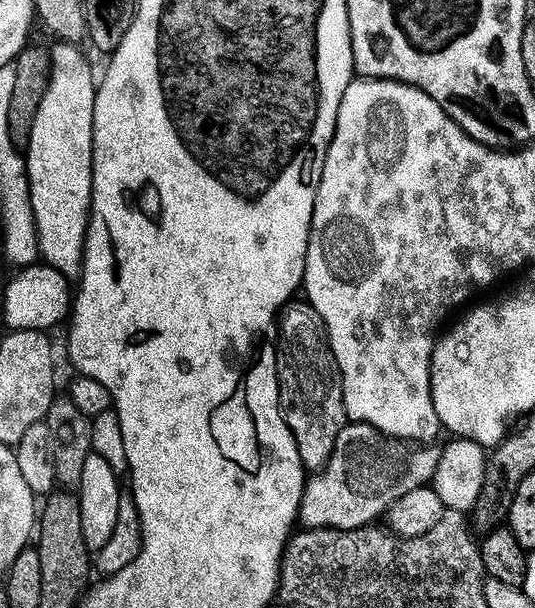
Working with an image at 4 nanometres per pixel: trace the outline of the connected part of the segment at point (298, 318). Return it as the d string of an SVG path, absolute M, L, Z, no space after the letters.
M306 301L288 302L277 319L277 342L275 344L275 372L279 386L279 407L283 411L285 425L293 433L297 441L297 453L301 453L301 461L308 472L319 471L329 461L333 453L333 445L337 433L347 424L347 410L343 404L343 378L337 365L337 357L333 357L331 342L327 336L325 321L321 321L321 313L313 309Z

